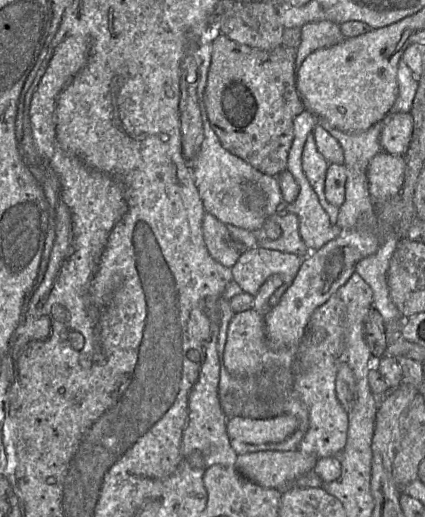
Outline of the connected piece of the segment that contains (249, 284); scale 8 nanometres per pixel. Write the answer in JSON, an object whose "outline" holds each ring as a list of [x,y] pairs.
{"outline":[[[257,246],[244,249],[231,268],[233,280],[243,292],[256,296],[260,287],[272,275],[280,275],[282,283],[290,285],[295,279],[303,258]]]}

